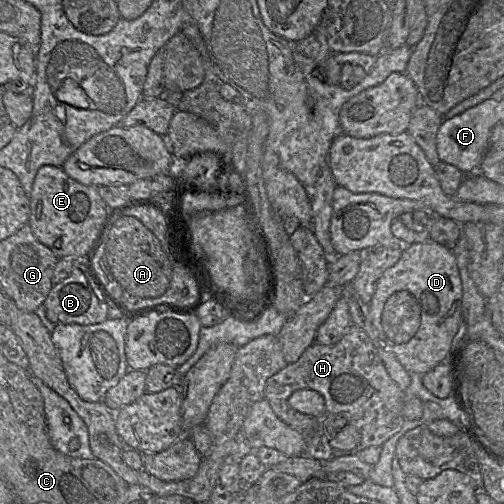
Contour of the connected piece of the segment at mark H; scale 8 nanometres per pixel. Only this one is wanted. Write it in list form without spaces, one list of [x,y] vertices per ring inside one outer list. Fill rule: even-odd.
[[[352,324],[349,329],[347,330],[346,334],[342,337],[342,339],[334,344],[334,345],[321,345],[321,344],[318,344],[318,343],[313,343],[312,345],[310,345],[302,354],[301,356],[298,358],[298,360],[294,363],[291,363],[291,364],[288,364],[285,368],[281,369],[280,371],[278,371],[276,374],[274,374],[273,376],[269,377],[267,382],[266,382],[266,386],[265,386],[265,399],[268,401],[272,411],[275,413],[275,415],[281,420],[283,421],[284,423],[286,423],[288,426],[290,426],[291,428],[297,430],[298,432],[302,433],[307,439],[306,439],[306,448],[305,448],[305,451],[304,451],[304,455],[308,456],[308,457],[311,457],[313,459],[316,459],[316,460],[319,460],[319,461],[327,461],[327,460],[332,460],[332,459],[335,459],[335,458],[338,458],[338,457],[343,457],[343,456],[352,456],[352,455],[356,455],[358,452],[362,451],[363,449],[365,448],[368,448],[368,447],[371,447],[371,446],[382,446],[384,444],[384,442],[386,442],[389,438],[391,438],[394,434],[396,434],[398,431],[400,431],[401,427],[402,427],[402,424],[404,422],[404,416],[403,416],[403,395],[404,395],[404,392],[398,387],[398,385],[391,379],[391,377],[389,376],[389,374],[387,373],[384,365],[383,365],[383,362],[381,361],[381,359],[379,358],[378,354],[377,354],[377,351],[373,345],[373,342],[372,340],[367,336],[367,334],[362,330],[360,329],[359,327],[357,327],[356,325]],[[302,389],[310,389],[310,390],[313,390],[317,393],[319,393],[323,399],[324,399],[324,413],[322,414],[322,416],[317,416],[317,417],[314,417],[314,416],[311,416],[311,415],[306,415],[306,414],[303,414],[303,413],[300,413],[294,409],[292,409],[289,404],[288,404],[288,399],[289,397],[291,396],[291,394],[295,391],[298,391],[298,390],[302,390]],[[340,426],[351,426],[353,428],[355,428],[355,430],[359,433],[360,435],[360,442],[357,444],[356,447],[354,447],[353,449],[351,450],[338,450],[338,449],[334,449],[332,448],[331,446],[329,446],[329,441],[333,438],[332,436],[334,435],[334,433],[336,433],[337,430],[335,430],[336,428],[340,427]]]

